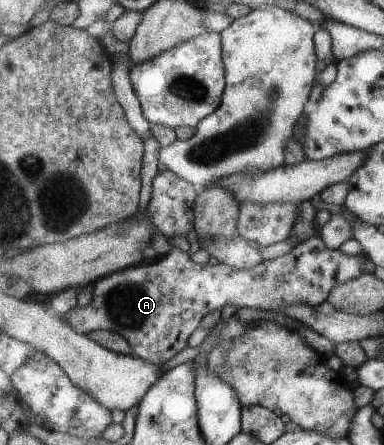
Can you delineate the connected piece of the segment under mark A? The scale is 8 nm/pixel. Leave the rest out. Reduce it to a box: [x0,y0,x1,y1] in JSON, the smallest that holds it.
[67,236,364,364]

